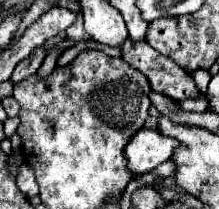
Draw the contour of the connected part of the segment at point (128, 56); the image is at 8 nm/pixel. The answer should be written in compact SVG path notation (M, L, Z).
M128 38L128 42L124 42L124 46L120 46L120 52L122 52L124 62L128 62L132 68L140 70L148 78L148 82L152 82L154 92L168 94L170 98L174 98L178 102L182 102L186 98L202 96L194 88L192 76L188 76L184 70L180 70L180 66L176 66L170 58L164 58L162 54L152 50L152 46L148 46L146 42L132 42Z

